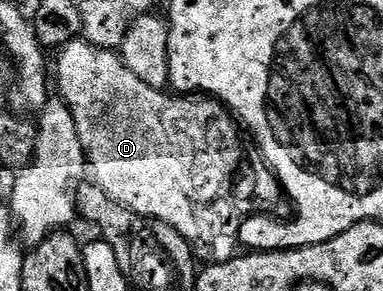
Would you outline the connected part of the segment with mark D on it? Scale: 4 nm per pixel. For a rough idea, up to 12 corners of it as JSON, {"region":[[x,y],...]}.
{"region":[[58,50],[94,184],[236,256],[240,126],[141,83],[116,50]]}

